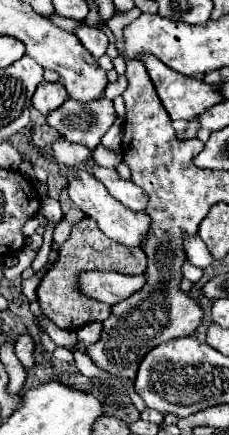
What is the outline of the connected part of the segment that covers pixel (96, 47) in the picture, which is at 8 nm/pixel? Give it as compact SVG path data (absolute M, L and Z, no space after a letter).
M80 22L74 30L76 38L84 44L84 48L94 56L94 58L100 58L102 54L106 54L106 48L108 48L108 38L102 30L98 28L92 28L92 26L86 26L84 22Z

